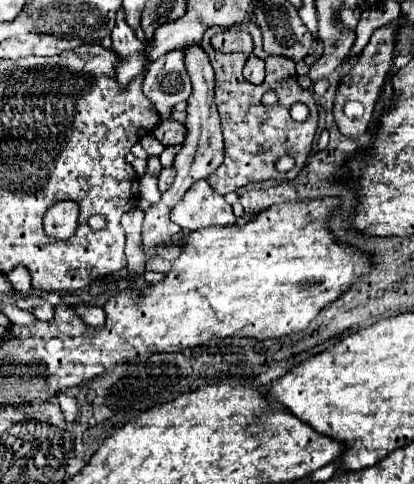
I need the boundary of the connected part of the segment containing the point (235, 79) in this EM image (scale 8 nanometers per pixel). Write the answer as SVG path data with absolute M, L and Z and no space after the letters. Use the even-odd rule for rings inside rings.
M250 22L248 32L254 38L254 56L262 58L266 62L266 80L260 86L254 86L244 80L242 68L246 64L246 54L220 54L210 46L210 38L214 36L212 30L206 30L202 38L202 50L208 54L210 64L214 68L214 78L216 78L216 88L214 88L214 98L218 106L218 114L222 118L222 134L224 134L224 146L226 146L226 158L222 166L208 178L212 188L220 194L228 194L238 190L240 186L246 186L250 182L264 182L264 180L294 180L298 172L302 170L310 148L314 144L316 136L316 124L318 124L318 108L312 98L312 92L302 90L296 82L296 70L294 62L284 58L284 56L272 56L266 54L262 48L262 32L260 28ZM266 90L274 90L278 100L272 106L262 104L262 96ZM294 102L304 102L310 108L310 116L306 122L294 122L290 118L290 106ZM280 156L292 156L294 158L294 168L288 170L286 174L278 172L276 160Z

